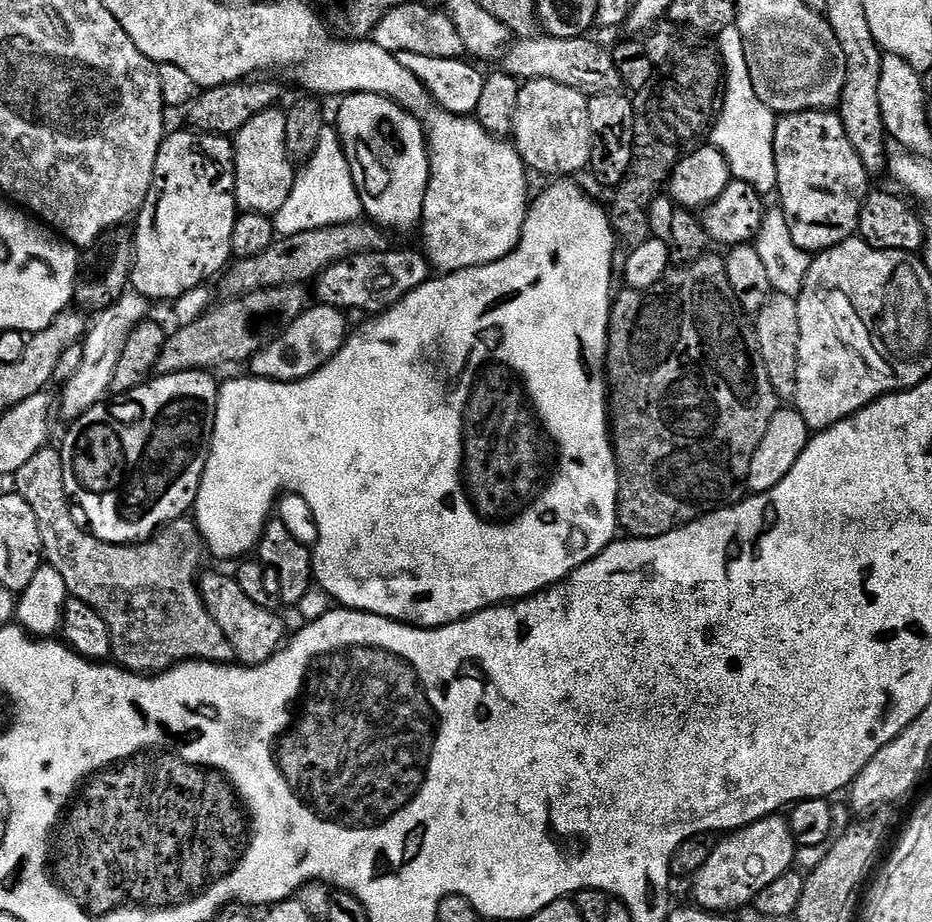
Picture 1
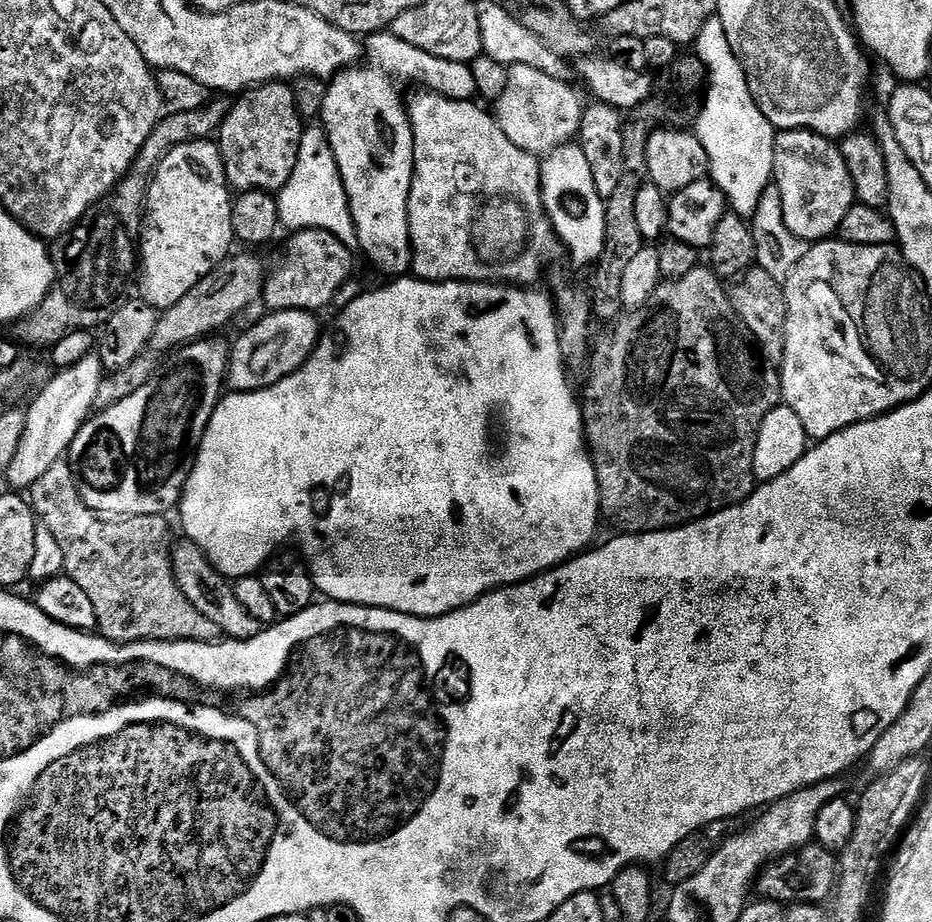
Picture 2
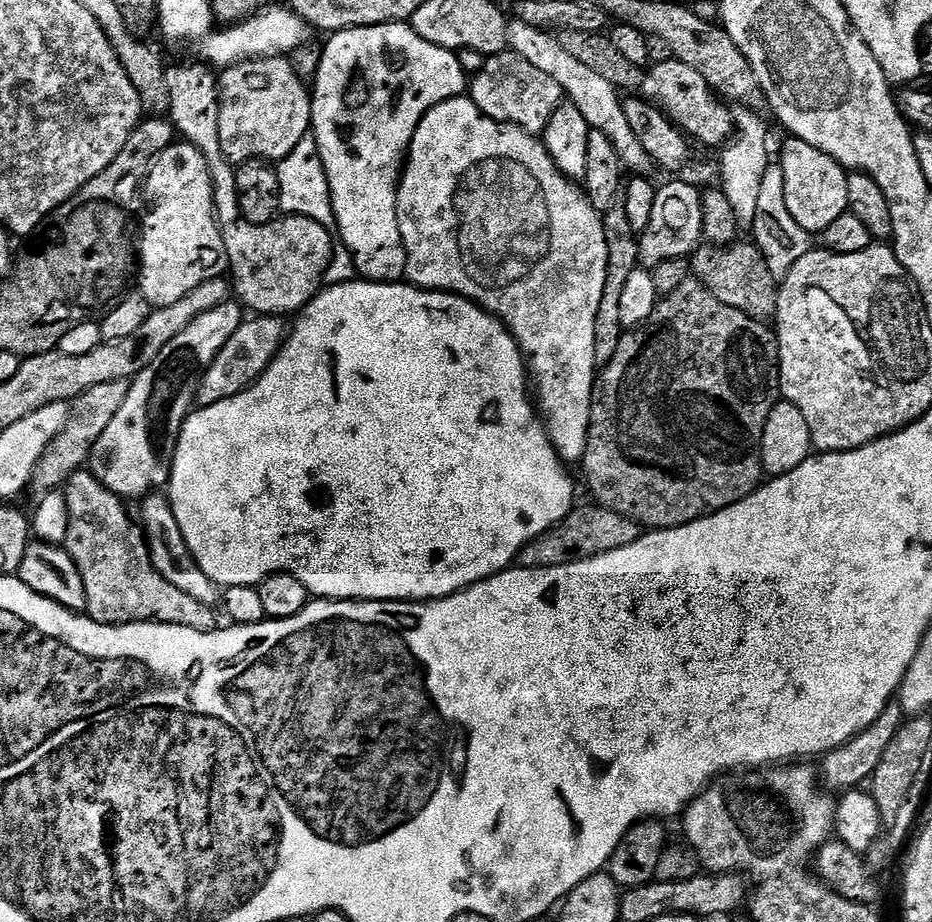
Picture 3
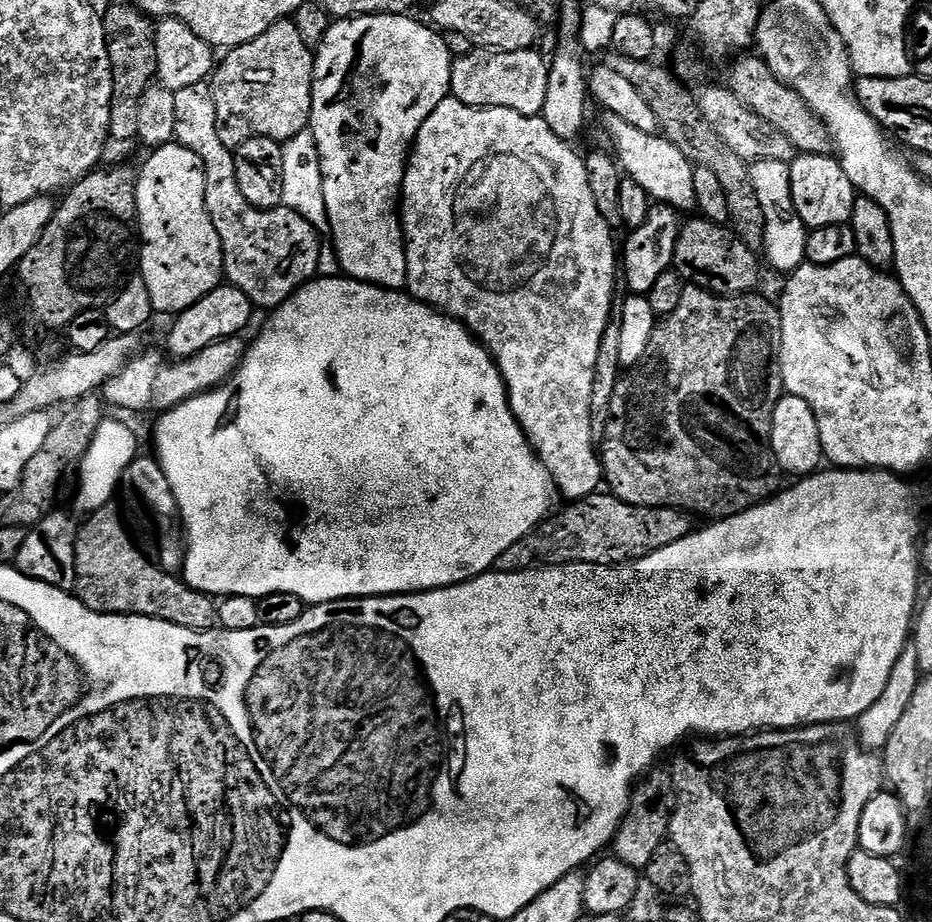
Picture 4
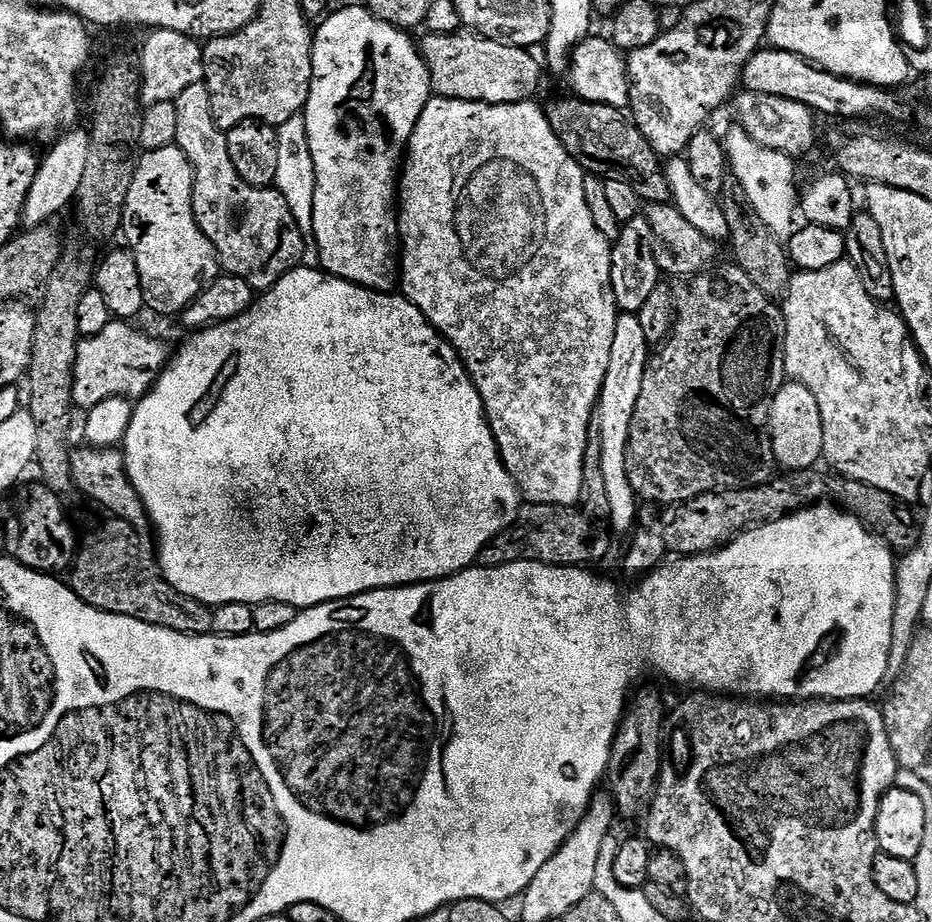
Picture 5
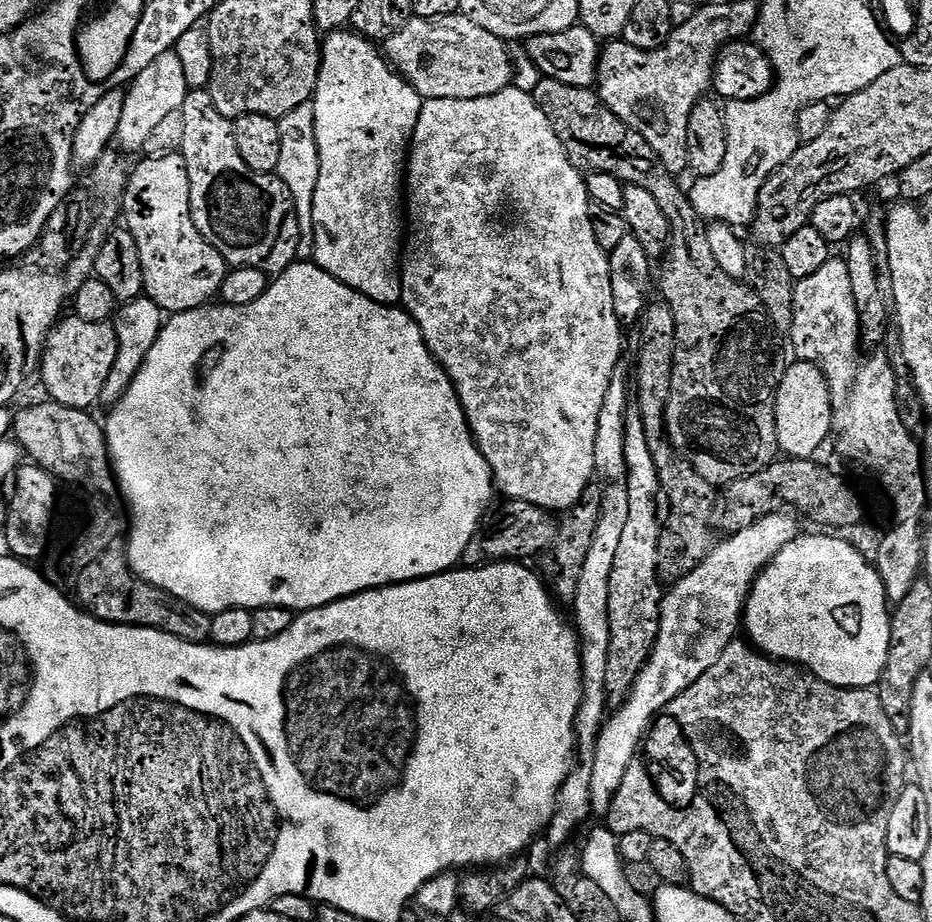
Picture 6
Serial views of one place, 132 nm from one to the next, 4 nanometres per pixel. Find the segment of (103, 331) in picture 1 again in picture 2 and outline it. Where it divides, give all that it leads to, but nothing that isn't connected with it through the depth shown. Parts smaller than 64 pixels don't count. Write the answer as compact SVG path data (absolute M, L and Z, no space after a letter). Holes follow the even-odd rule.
M93 354L82 358L72 368L66 368L55 373L56 377L37 394L32 405L27 405L22 430L22 442L18 442L18 450L10 462L6 479L16 490L28 490L54 462L65 459L70 445L82 430L82 426L93 415L98 396L98 386L106 375L104 367L100 364L99 355Z

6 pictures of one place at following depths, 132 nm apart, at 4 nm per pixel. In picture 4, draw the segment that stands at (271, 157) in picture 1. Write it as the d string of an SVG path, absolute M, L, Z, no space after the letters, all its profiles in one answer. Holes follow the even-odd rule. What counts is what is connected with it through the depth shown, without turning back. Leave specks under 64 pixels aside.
M295 19L279 20L268 30L258 34L258 38L225 51L223 56L224 61L215 65L210 77L210 87L218 118L218 138L222 138L226 147L234 150L251 136L283 142L309 127L312 118L312 79L316 61L313 49L308 48L306 42L302 42L302 34L298 34Z

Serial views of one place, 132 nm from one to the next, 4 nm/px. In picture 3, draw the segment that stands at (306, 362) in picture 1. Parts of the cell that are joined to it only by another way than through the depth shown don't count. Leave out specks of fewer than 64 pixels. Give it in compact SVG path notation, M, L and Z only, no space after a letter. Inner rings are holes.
M253 315L245 319L243 324L234 330L234 338L218 350L218 358L210 362L210 366L200 377L200 389L196 391L196 404L209 408L218 402L226 402L226 398L234 398L242 394L254 384L257 378L270 366L273 358L280 352L286 339L286 324L279 316Z

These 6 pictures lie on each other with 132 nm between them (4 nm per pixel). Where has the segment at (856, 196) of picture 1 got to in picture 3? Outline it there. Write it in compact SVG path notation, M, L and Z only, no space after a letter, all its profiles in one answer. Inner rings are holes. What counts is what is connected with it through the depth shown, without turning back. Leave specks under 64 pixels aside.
M795 138L785 139L784 153L778 157L782 178L786 182L786 210L790 210L794 222L809 234L823 234L826 226L848 211L846 182L848 172L830 154Z

